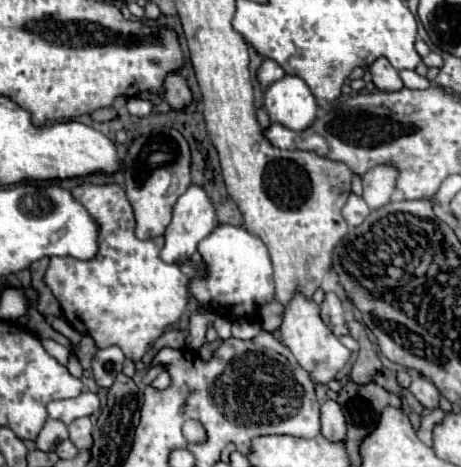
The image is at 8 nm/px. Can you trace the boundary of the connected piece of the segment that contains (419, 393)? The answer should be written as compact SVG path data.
M414 376L414 378L412 378L412 384L408 386L408 390L414 394L414 398L416 398L422 406L438 408L440 392L438 392L438 388L436 388L430 380L426 380L424 376Z

